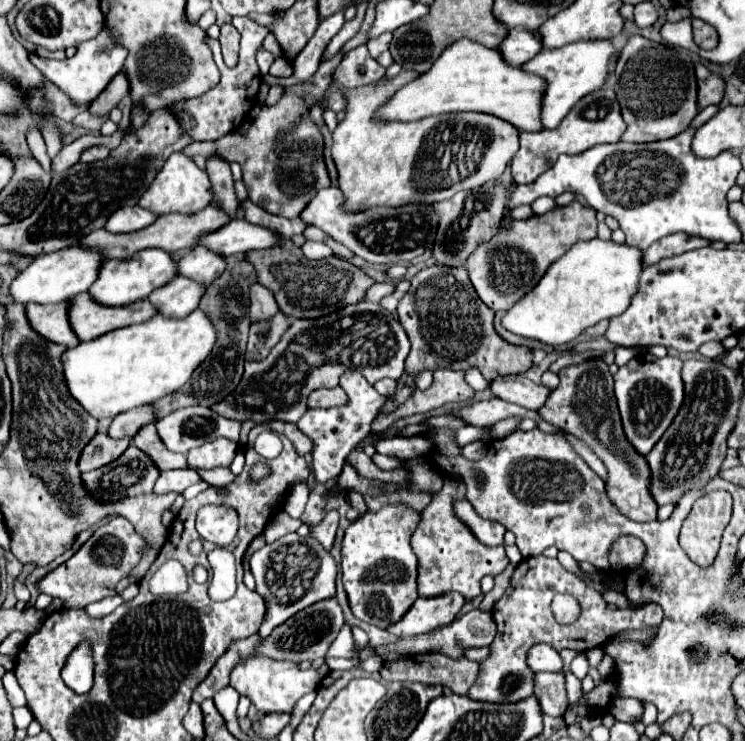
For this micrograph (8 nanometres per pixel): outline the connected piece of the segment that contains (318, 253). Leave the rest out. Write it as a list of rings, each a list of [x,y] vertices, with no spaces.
[[[306,242],[302,246],[302,252],[308,260],[314,260],[314,258],[326,258],[332,254],[332,250],[326,246],[326,244],[320,244],[320,242]]]

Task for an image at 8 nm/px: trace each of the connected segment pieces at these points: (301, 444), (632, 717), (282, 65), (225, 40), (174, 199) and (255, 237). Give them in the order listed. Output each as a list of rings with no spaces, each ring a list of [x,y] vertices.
[[[274,420],[274,422],[268,424],[268,426],[270,426],[272,430],[276,430],[276,432],[280,432],[280,434],[284,434],[284,436],[294,444],[294,448],[296,448],[296,452],[298,452],[300,456],[306,456],[306,454],[312,450],[312,442],[310,442],[294,424]]]
[[[620,698],[620,700],[612,700],[612,708],[608,708],[608,712],[620,722],[638,724],[644,714],[644,704],[636,698]]]
[[[278,58],[270,66],[270,74],[272,76],[290,76],[292,74],[292,64],[288,60],[284,60],[284,58]]]
[[[232,24],[220,26],[220,44],[222,44],[222,54],[226,66],[236,66],[238,62],[238,50],[240,50],[240,34]]]
[[[174,152],[164,168],[156,174],[156,178],[152,180],[152,184],[148,186],[148,190],[140,196],[138,206],[150,210],[156,216],[164,216],[164,214],[172,214],[172,212],[180,212],[180,214],[196,214],[200,210],[204,210],[210,204],[210,182],[206,172],[202,172],[192,158]]]
[[[234,218],[234,220],[230,220],[228,224],[224,224],[218,230],[204,232],[204,236],[200,236],[196,246],[204,246],[206,250],[228,258],[228,256],[244,254],[244,252],[256,250],[256,248],[276,246],[278,238],[280,236],[270,232],[268,228],[248,224],[244,220]]]

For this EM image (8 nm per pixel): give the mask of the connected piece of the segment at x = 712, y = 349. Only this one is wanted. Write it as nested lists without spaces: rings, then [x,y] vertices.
[[[718,340],[706,342],[706,344],[702,344],[702,346],[698,348],[698,352],[700,352],[702,356],[706,356],[706,358],[714,358],[714,356],[718,356],[722,350],[724,350],[724,346],[722,346]]]

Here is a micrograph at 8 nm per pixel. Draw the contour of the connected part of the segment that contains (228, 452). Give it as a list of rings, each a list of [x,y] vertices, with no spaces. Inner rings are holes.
[[[214,440],[208,444],[202,444],[198,448],[192,448],[188,452],[188,466],[194,470],[212,470],[218,466],[230,466],[236,456],[238,444],[232,440]]]

